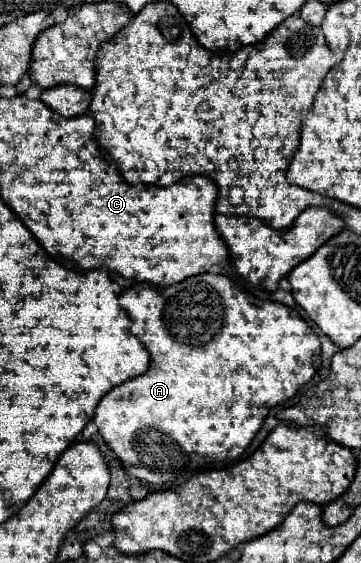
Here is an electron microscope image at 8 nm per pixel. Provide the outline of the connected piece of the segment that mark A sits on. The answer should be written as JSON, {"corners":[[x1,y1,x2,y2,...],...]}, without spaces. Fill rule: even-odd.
{"corners":[[206,272,206,274,190,276,184,282,174,284,174,286,148,286,146,282,134,284,134,286,122,290,120,306,126,310,126,314,130,318,130,332,150,352,150,368,146,374,140,374,132,380,126,380,120,386,114,386,108,394,104,394,102,402,98,402,98,406,96,406,94,424,98,426,98,432,102,434,106,444,116,452,116,456,124,464,124,470,132,478,138,478,138,480,148,482,148,484,172,484,172,482,176,484,176,482,186,480,180,476,192,472,190,468,202,468,206,464,228,464,228,462,240,458,240,454,250,446,256,432,260,430,268,410,276,404,290,400,304,384,308,384,312,380,312,376,316,374,318,364,320,364,320,340,296,310,292,310,280,302,258,300,224,274]]}

